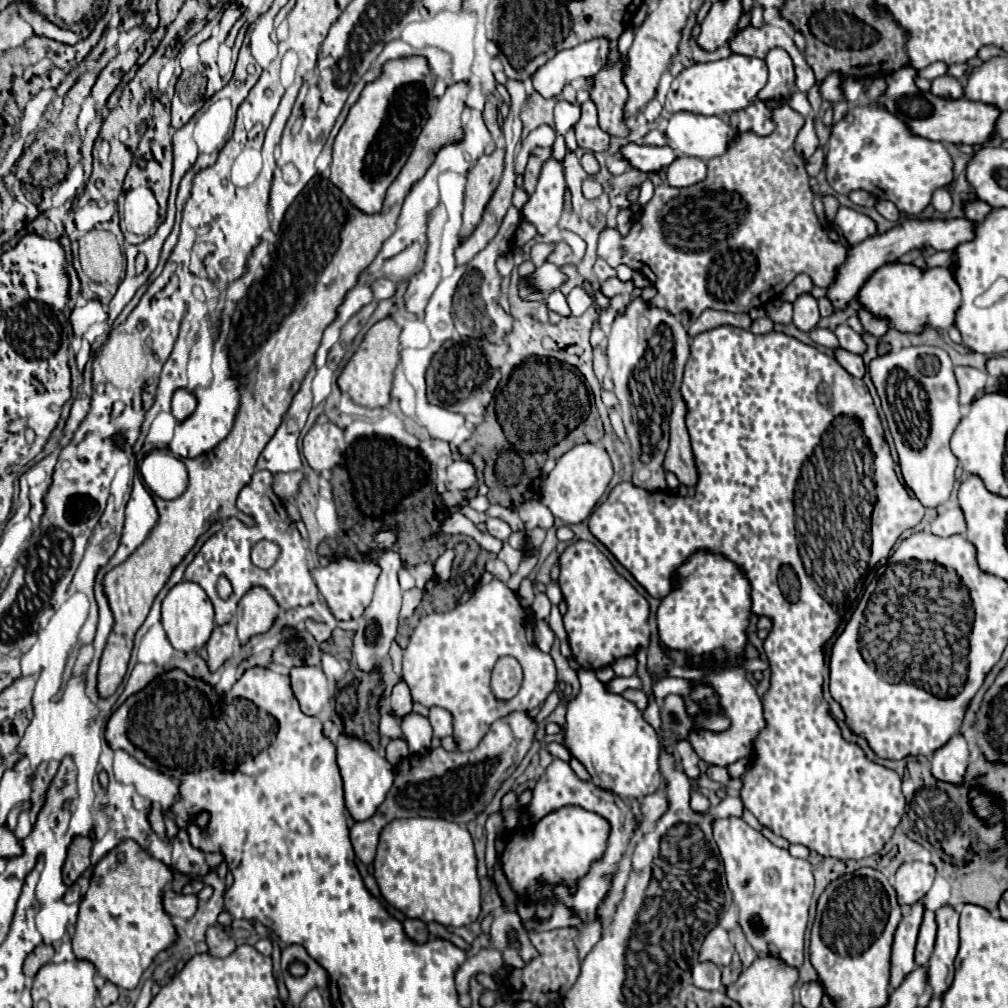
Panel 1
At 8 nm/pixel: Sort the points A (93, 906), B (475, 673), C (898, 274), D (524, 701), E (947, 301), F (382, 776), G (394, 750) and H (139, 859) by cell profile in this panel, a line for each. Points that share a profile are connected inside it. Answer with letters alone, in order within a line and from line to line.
A H
B D
C E
F
G

